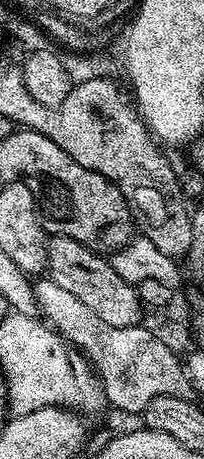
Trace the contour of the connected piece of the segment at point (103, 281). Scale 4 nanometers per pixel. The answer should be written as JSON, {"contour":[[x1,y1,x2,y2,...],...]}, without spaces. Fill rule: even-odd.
{"contour":[[49,236,45,258,48,279,53,280,55,286,63,286,63,290,67,290,67,294,75,294,75,298,79,298,79,302,83,302,83,306,87,306,87,310,92,310,98,318,103,318,103,322,108,322,111,326,131,326,142,323,143,305,137,296,136,287,128,284,123,278,119,278,119,274,115,274,115,270,109,265,108,259,102,253,91,251,84,242,75,238]]}

